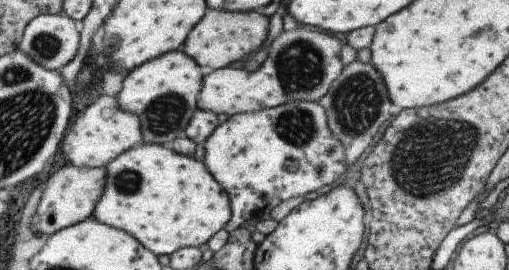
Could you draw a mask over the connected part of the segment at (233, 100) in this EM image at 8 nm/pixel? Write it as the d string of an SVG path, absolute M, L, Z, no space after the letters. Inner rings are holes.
M305 26L293 32L283 29L268 48L269 56L259 70L249 72L245 67L229 66L207 74L202 94L199 95L198 108L231 117L275 108L293 101L320 101L344 69L339 58L339 40L331 36L330 31L319 27Z

